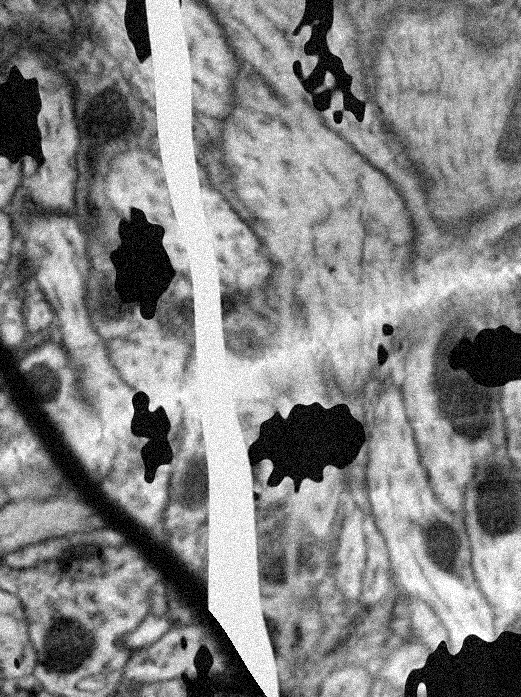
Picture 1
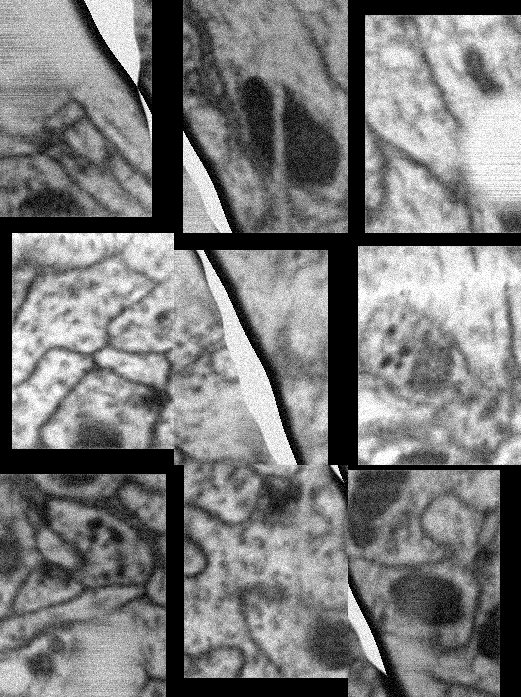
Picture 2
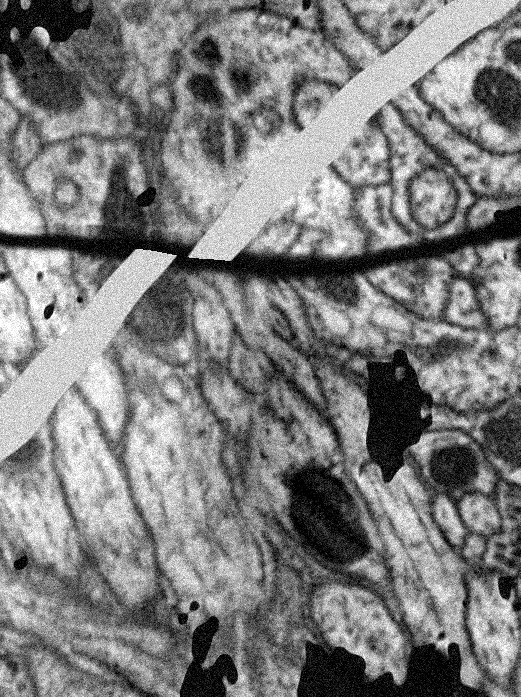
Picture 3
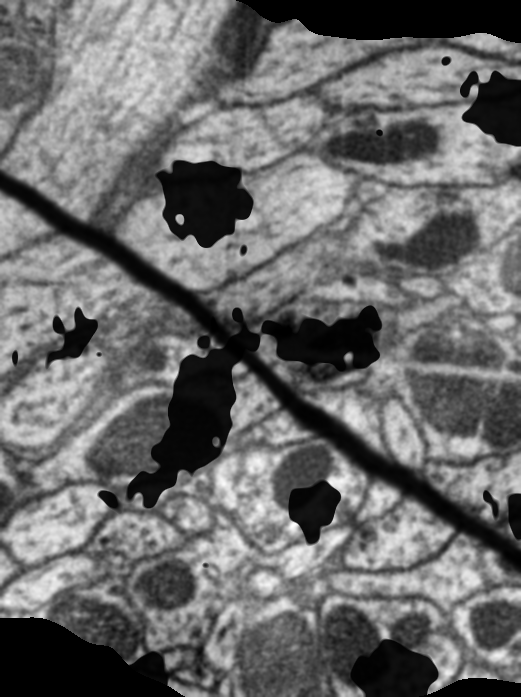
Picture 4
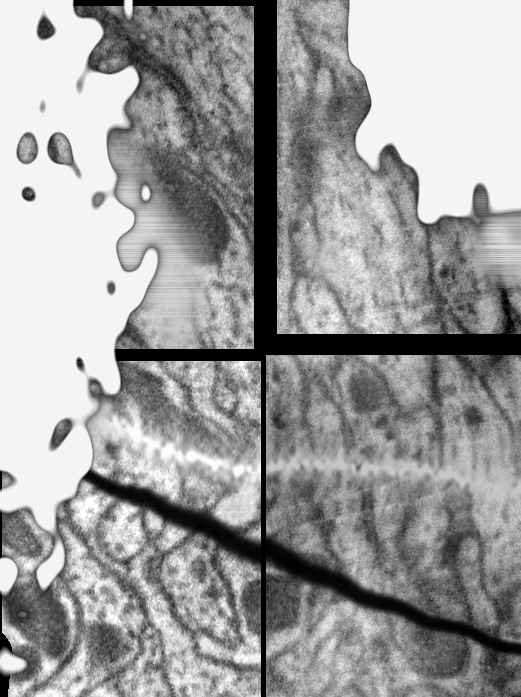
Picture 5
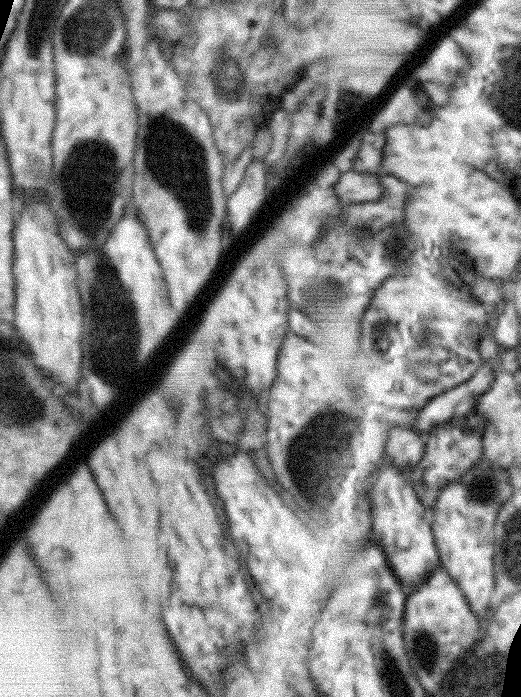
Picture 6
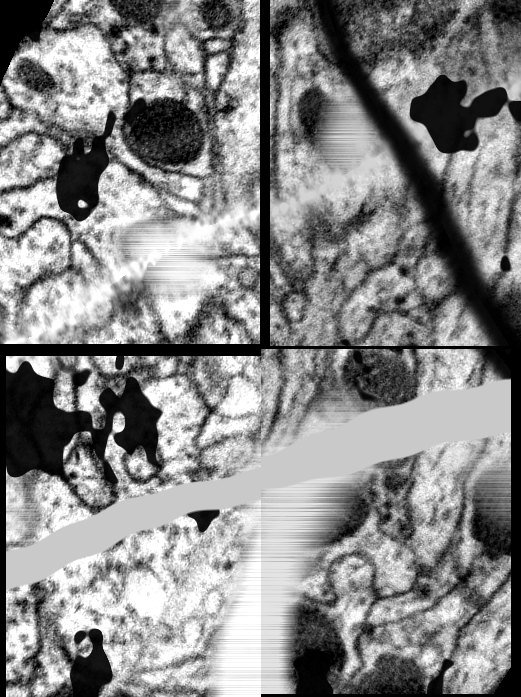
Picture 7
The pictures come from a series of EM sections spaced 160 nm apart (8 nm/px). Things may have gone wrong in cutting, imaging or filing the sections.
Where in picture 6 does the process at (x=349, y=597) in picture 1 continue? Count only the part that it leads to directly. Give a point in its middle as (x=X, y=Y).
(x=241, y=208)

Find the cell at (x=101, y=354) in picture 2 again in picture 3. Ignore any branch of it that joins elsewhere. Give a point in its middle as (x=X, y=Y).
(x=463, y=308)

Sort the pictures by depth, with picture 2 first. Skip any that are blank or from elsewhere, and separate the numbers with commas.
2, 7, 3, 5, 4, 6, 1

